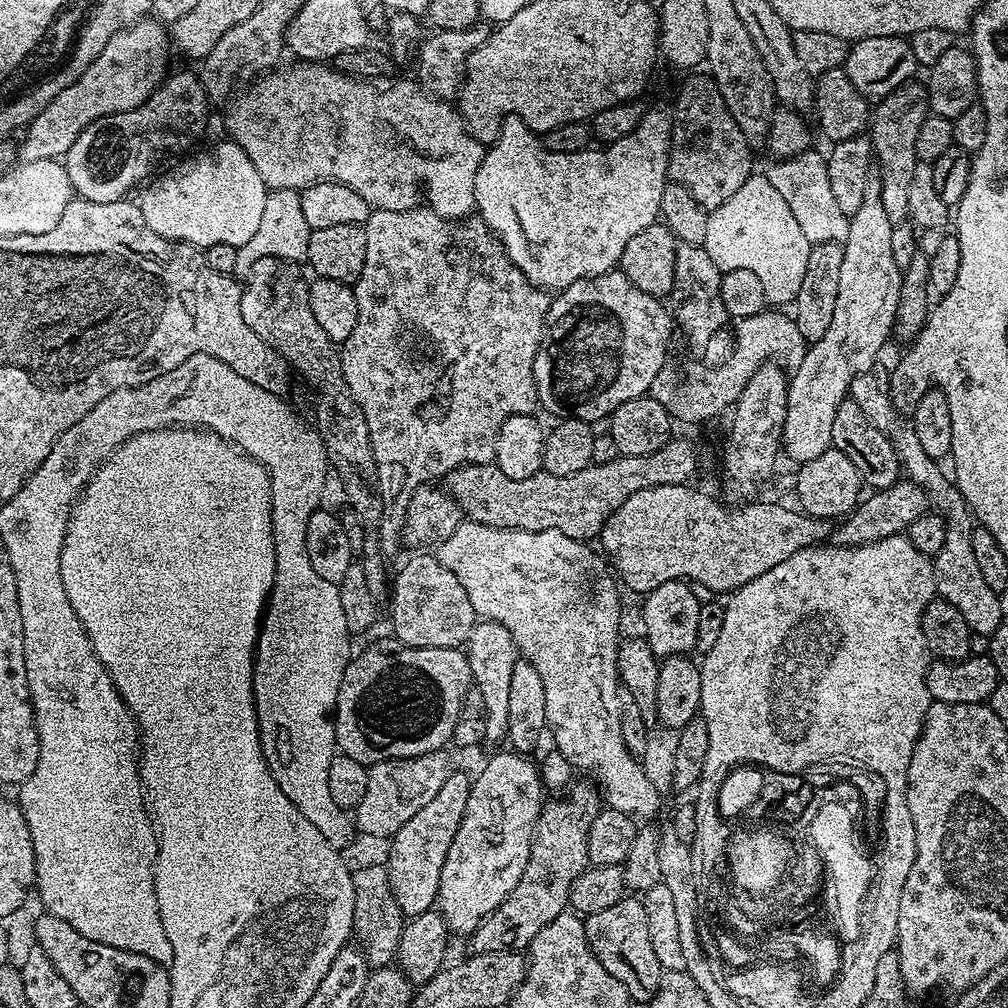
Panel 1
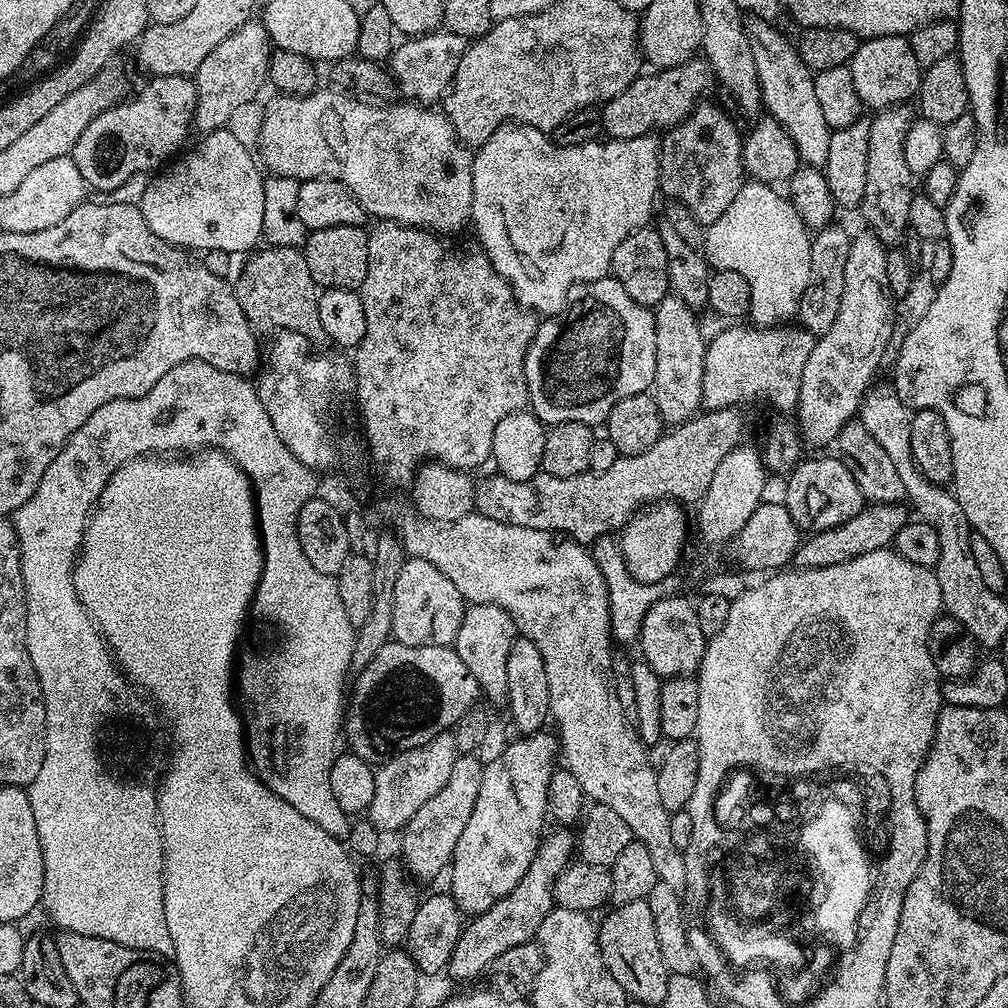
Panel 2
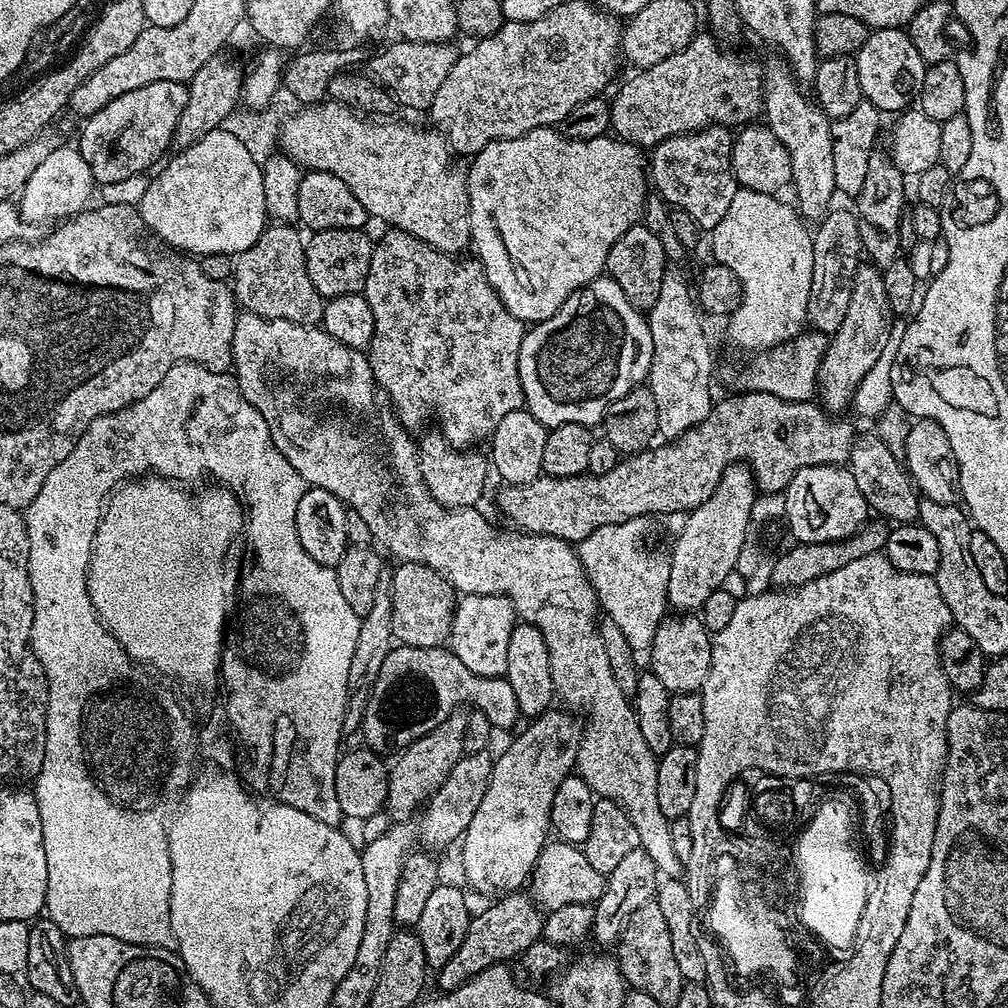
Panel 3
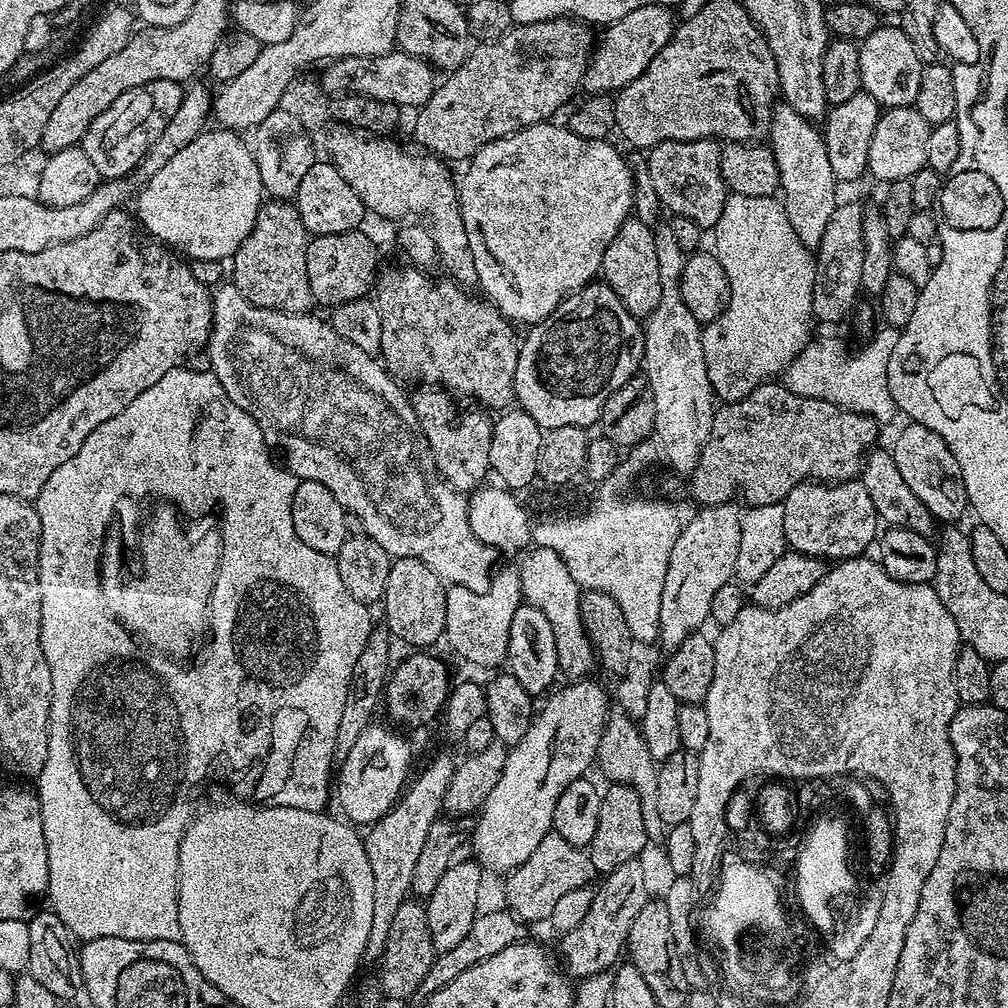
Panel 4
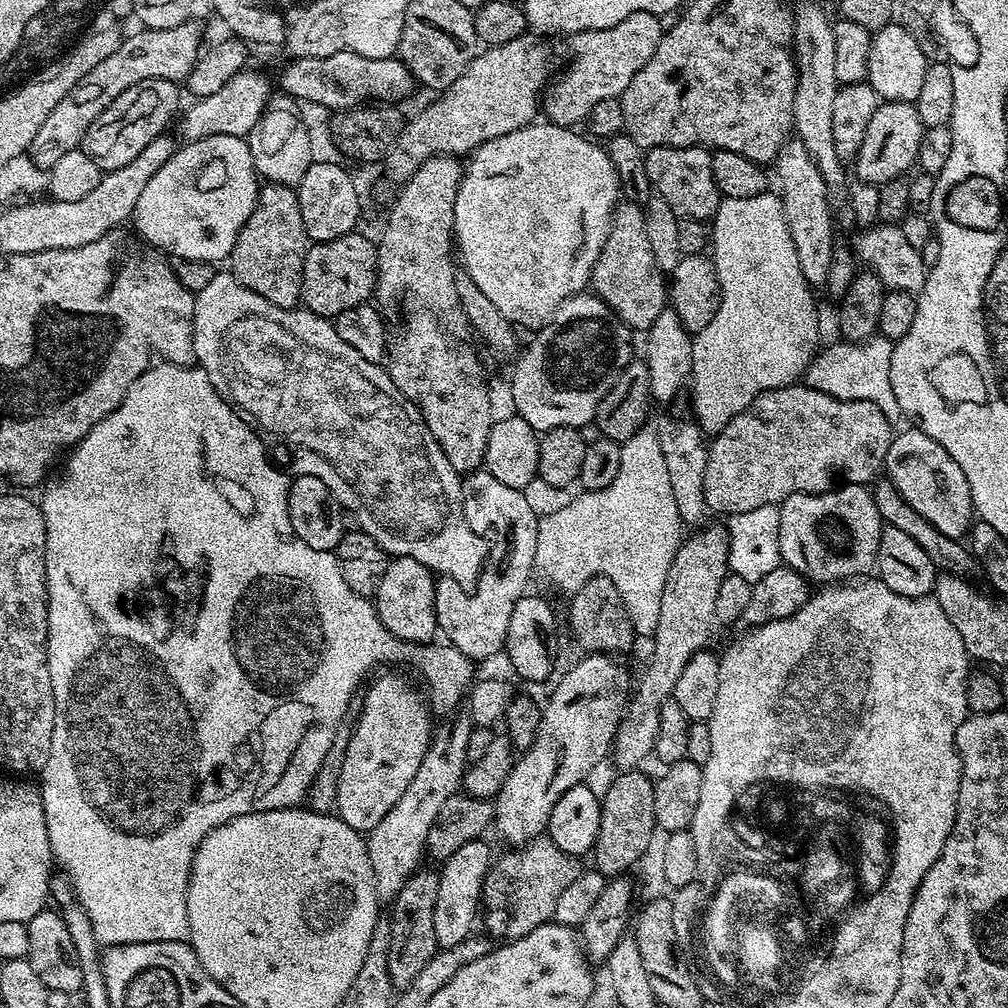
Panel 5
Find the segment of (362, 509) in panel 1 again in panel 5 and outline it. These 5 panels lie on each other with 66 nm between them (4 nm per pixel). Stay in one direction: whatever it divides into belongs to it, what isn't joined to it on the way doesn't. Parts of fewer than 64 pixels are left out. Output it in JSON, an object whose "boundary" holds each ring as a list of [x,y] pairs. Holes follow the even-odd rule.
{"boundary":[[[265,183],[257,191],[254,210],[232,247],[230,271],[242,286],[254,290],[254,294],[266,298],[266,302],[279,308],[296,308],[301,303],[302,270],[309,247],[295,187]]]}

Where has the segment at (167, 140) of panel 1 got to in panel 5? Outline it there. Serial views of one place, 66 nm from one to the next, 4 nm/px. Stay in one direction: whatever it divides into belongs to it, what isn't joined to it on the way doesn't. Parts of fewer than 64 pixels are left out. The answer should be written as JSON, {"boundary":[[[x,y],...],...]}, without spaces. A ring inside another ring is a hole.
{"boundary":[[[147,80],[130,86],[90,126],[90,130],[84,135],[83,151],[100,167],[101,173],[113,172],[138,158],[154,138],[165,135],[168,123],[172,115],[179,113],[182,108],[180,104],[180,92],[177,81],[174,80]]]}

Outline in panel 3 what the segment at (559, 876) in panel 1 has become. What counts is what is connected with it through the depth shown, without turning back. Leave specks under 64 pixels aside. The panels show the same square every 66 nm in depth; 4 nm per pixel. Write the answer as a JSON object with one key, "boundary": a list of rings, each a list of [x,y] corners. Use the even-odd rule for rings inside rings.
{"boundary":[[[517,890],[493,900],[496,901],[489,908],[482,909],[477,916],[475,913],[469,919],[466,938],[462,938],[462,946],[458,946],[458,954],[454,954],[454,958],[450,958],[450,962],[446,962],[446,966],[442,966],[435,973],[434,984],[436,980],[437,989],[457,988],[465,980],[490,966],[515,961],[521,952],[541,939],[544,916],[531,895]]]}

